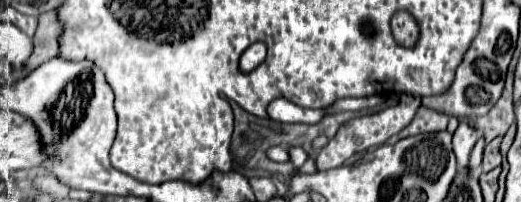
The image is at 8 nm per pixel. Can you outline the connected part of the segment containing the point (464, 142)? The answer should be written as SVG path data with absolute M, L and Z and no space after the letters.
M460 123L456 133L454 133L454 139L452 139L452 149L454 149L454 155L458 159L460 169L464 169L468 165L470 151L476 145L476 141L478 141L478 131L466 123Z

